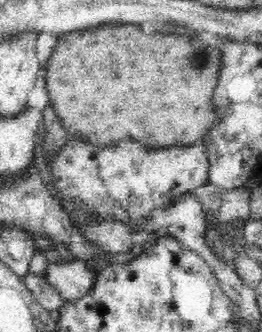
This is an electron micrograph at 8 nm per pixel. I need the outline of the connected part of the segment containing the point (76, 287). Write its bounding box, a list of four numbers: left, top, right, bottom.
[43,259,96,301]

